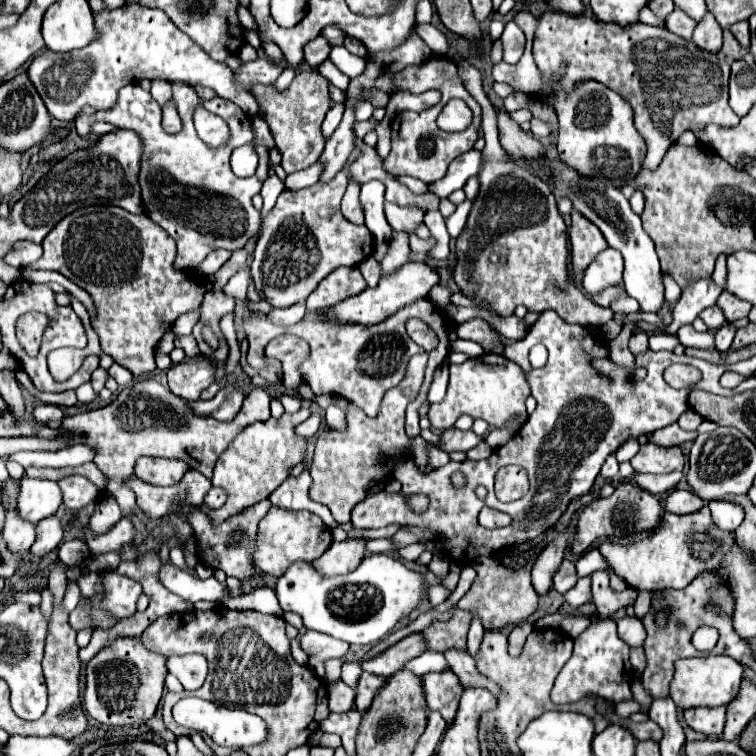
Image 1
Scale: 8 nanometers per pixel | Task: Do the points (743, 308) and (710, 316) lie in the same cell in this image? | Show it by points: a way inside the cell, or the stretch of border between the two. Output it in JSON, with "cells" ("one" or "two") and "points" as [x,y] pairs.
{"cells":"two","points":[[717,305],[719,308],[721,308],[721,310],[723,310],[723,314],[727,319],[727,323]]}

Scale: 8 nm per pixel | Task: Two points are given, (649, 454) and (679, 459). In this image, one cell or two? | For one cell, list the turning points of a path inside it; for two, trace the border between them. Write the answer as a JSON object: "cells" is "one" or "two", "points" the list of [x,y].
{"cells":"one","points":[[664,460]]}

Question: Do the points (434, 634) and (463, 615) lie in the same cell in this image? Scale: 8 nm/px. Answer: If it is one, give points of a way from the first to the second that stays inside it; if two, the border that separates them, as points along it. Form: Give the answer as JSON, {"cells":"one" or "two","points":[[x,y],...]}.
{"cells":"one","points":[[453,632]]}

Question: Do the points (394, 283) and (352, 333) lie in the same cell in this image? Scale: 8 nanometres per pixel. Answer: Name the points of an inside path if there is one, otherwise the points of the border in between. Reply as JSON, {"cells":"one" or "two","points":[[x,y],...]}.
{"cells":"two","points":[[328,320],[336,320],[343,324],[375,325],[379,322],[384,322],[387,318],[393,317],[398,310],[415,302]]}

